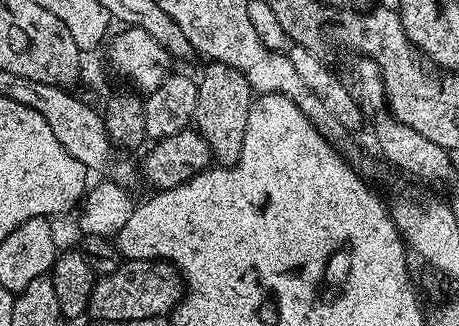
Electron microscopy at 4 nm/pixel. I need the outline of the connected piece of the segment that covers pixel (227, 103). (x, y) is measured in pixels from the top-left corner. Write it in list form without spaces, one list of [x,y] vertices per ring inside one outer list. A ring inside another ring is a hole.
[[[208,61],[206,65],[203,75],[198,75],[197,78],[199,95],[193,126],[209,144],[212,159],[220,167],[236,166],[245,140],[245,124],[249,124],[253,91],[249,80],[245,80],[245,76],[237,72],[237,68],[213,61]]]

